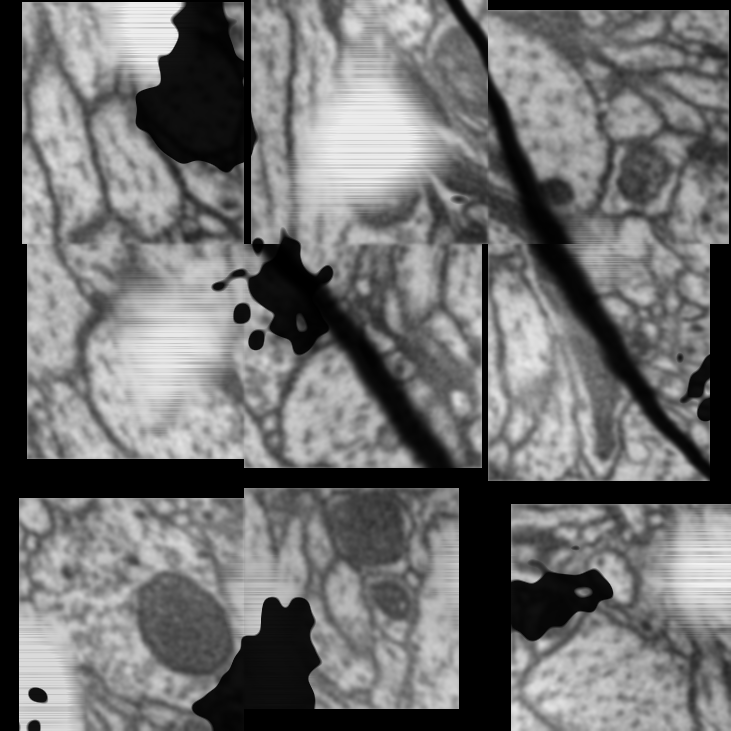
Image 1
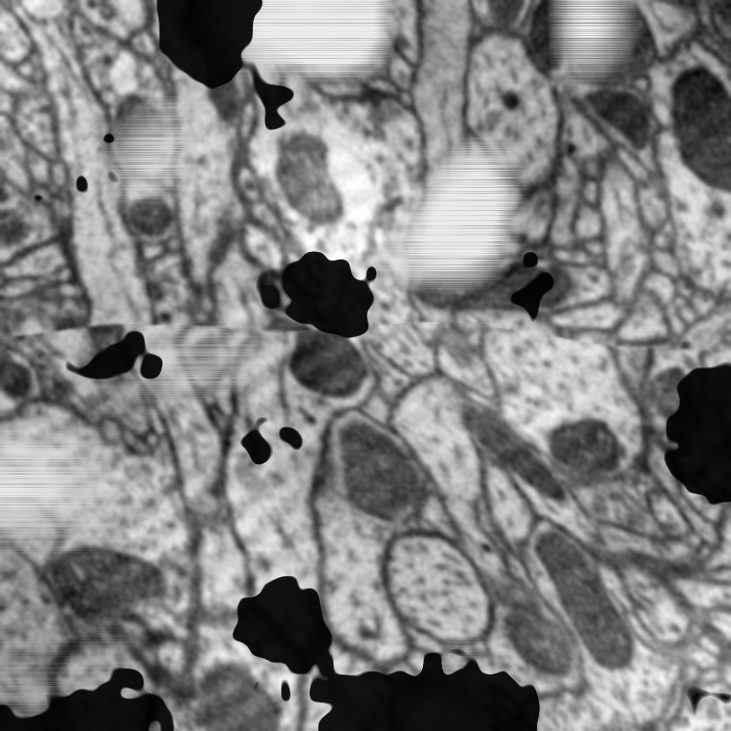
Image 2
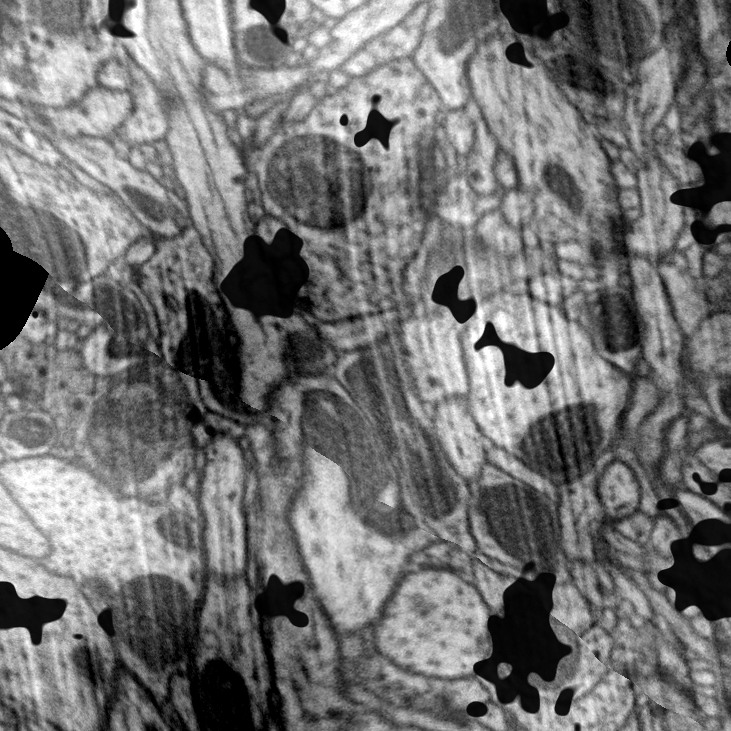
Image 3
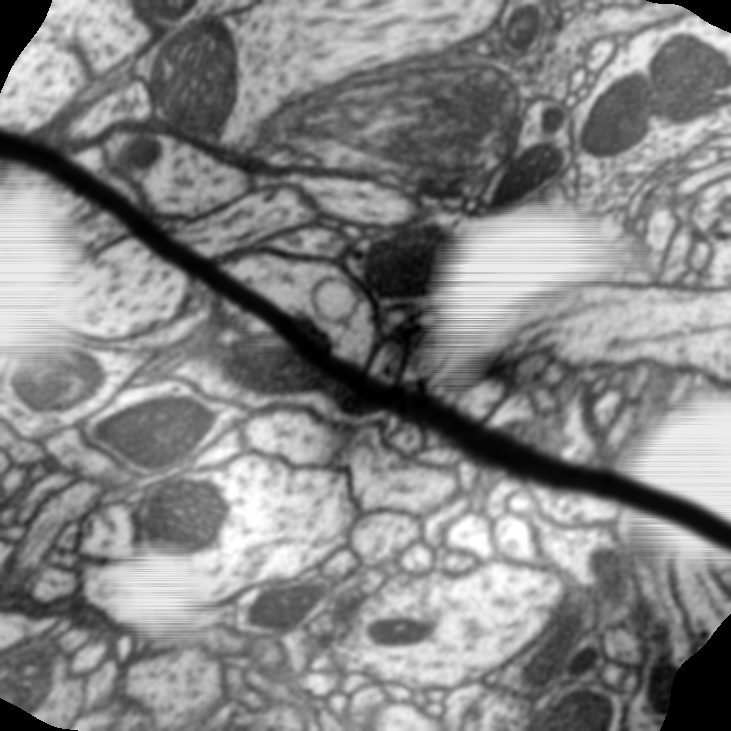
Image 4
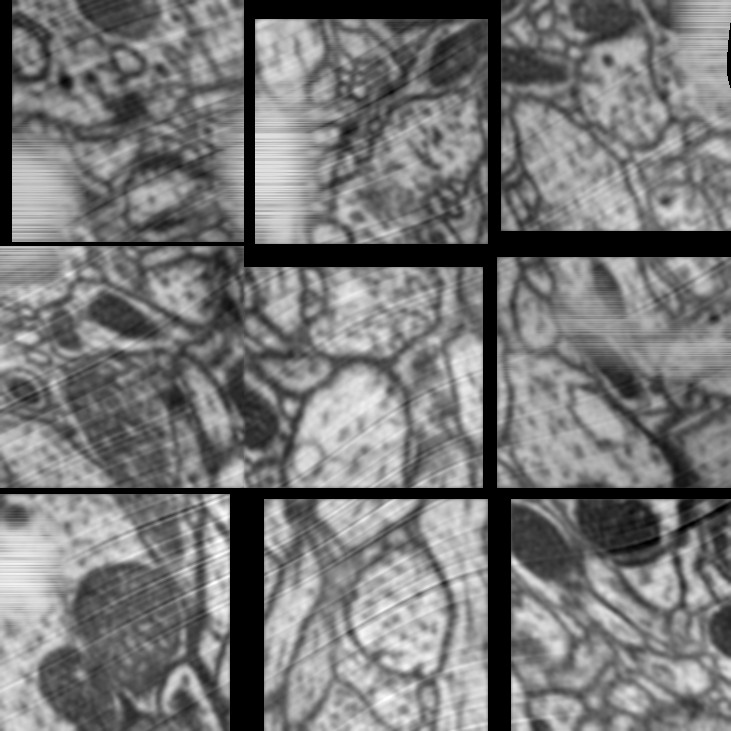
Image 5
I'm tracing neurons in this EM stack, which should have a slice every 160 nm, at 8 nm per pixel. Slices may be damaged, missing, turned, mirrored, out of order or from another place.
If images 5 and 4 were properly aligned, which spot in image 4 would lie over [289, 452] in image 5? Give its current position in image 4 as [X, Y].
[352, 290]

